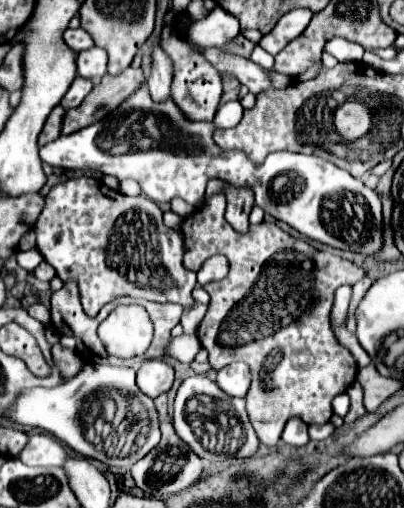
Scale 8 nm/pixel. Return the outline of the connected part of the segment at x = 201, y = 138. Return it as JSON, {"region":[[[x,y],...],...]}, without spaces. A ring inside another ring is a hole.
{"region":[[[146,87],[136,89],[116,111],[144,113],[154,119],[146,119],[140,127],[142,131],[126,129],[122,137],[110,133],[104,121],[98,121],[74,135],[60,135],[56,141],[40,147],[40,159],[48,165],[70,171],[98,171],[102,175],[112,175],[118,181],[134,179],[154,203],[170,203],[174,197],[180,197],[186,203],[196,205],[204,199],[208,179],[218,177],[228,185],[252,189],[256,205],[262,207],[266,215],[288,223],[314,241],[364,255],[372,255],[382,247],[380,197],[374,189],[364,187],[362,181],[354,179],[332,161],[318,155],[276,151],[270,153],[264,163],[252,163],[246,153],[216,145],[212,137],[216,129],[214,123],[190,121],[172,97],[166,101],[154,101]]]}

